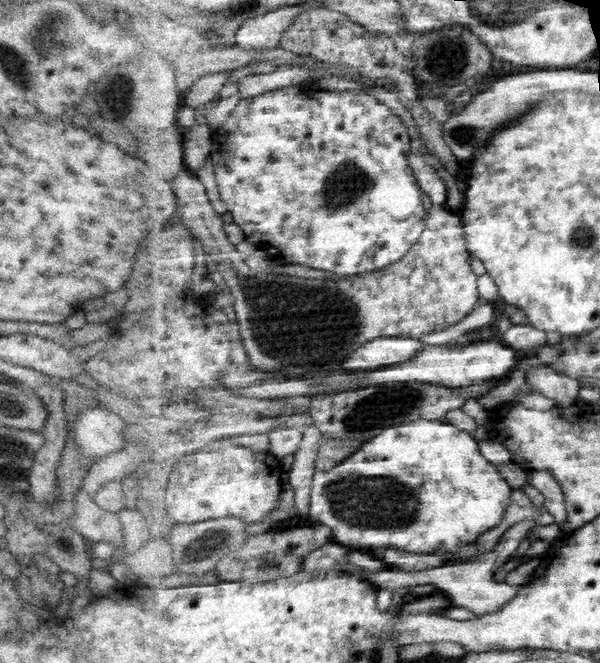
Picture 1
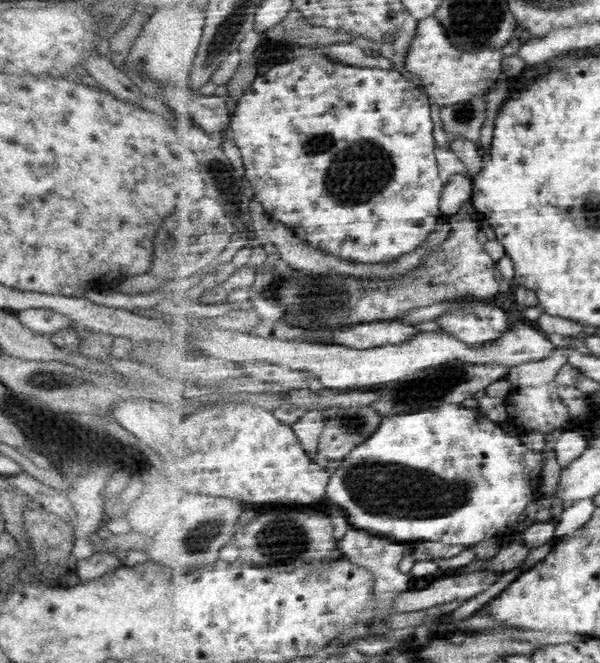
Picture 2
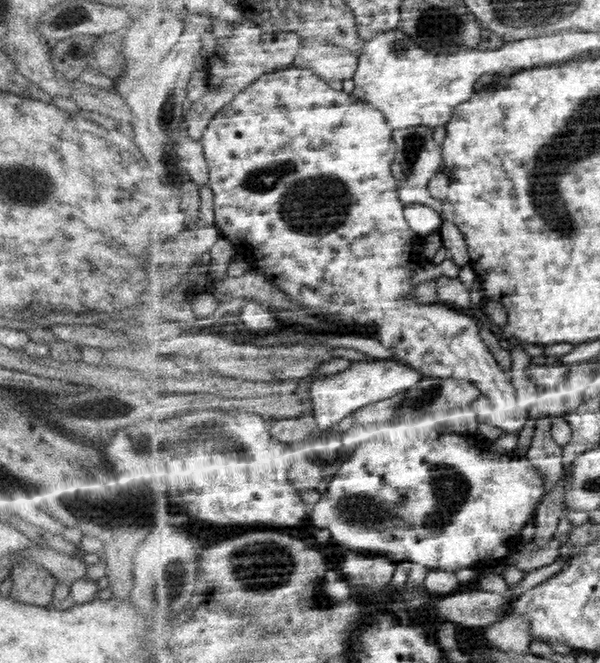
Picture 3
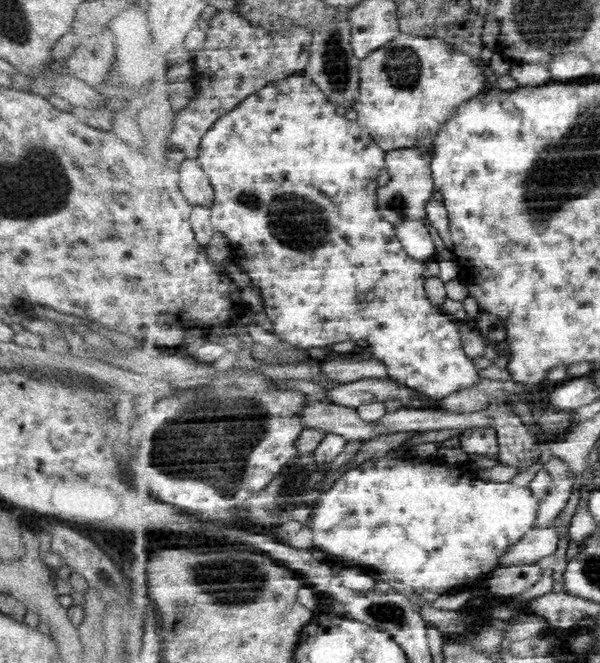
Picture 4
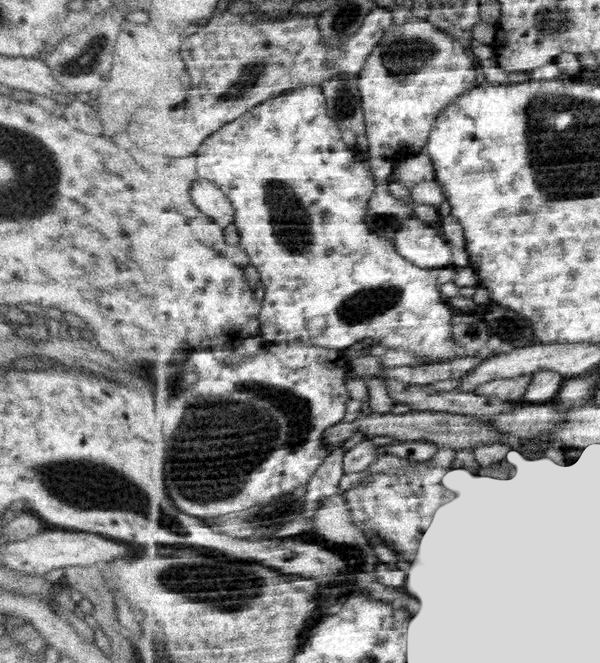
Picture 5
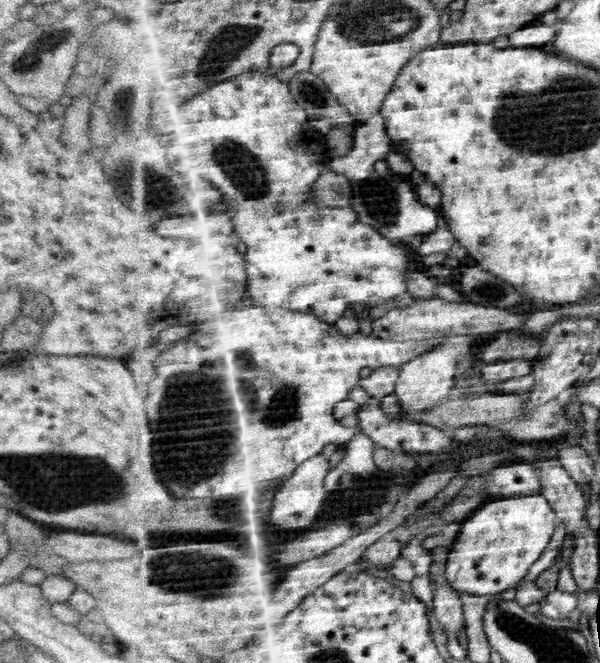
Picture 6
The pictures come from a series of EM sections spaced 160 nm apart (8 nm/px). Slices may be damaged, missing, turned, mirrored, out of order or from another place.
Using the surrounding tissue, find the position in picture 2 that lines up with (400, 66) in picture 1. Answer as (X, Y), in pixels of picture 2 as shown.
(424, 43)

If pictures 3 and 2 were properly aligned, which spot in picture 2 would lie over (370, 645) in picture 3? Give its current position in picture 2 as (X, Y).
(385, 625)

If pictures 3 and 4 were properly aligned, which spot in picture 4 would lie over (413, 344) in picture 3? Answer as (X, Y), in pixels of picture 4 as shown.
(407, 362)

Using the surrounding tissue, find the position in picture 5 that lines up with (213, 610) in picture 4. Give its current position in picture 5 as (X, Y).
(221, 617)

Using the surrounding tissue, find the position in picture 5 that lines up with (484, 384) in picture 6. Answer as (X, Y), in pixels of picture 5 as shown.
(501, 413)

